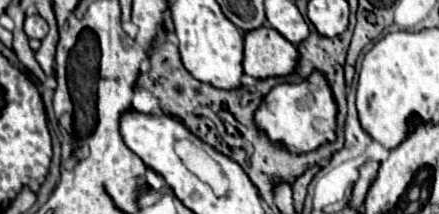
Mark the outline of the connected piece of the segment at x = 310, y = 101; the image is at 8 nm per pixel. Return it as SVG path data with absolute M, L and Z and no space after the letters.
M315 71L305 83L299 85L281 83L273 87L257 111L255 123L259 129L267 131L271 141L275 143L283 141L289 151L305 153L327 141L335 141L335 113L337 113L337 105L331 87L321 77L321 73Z

